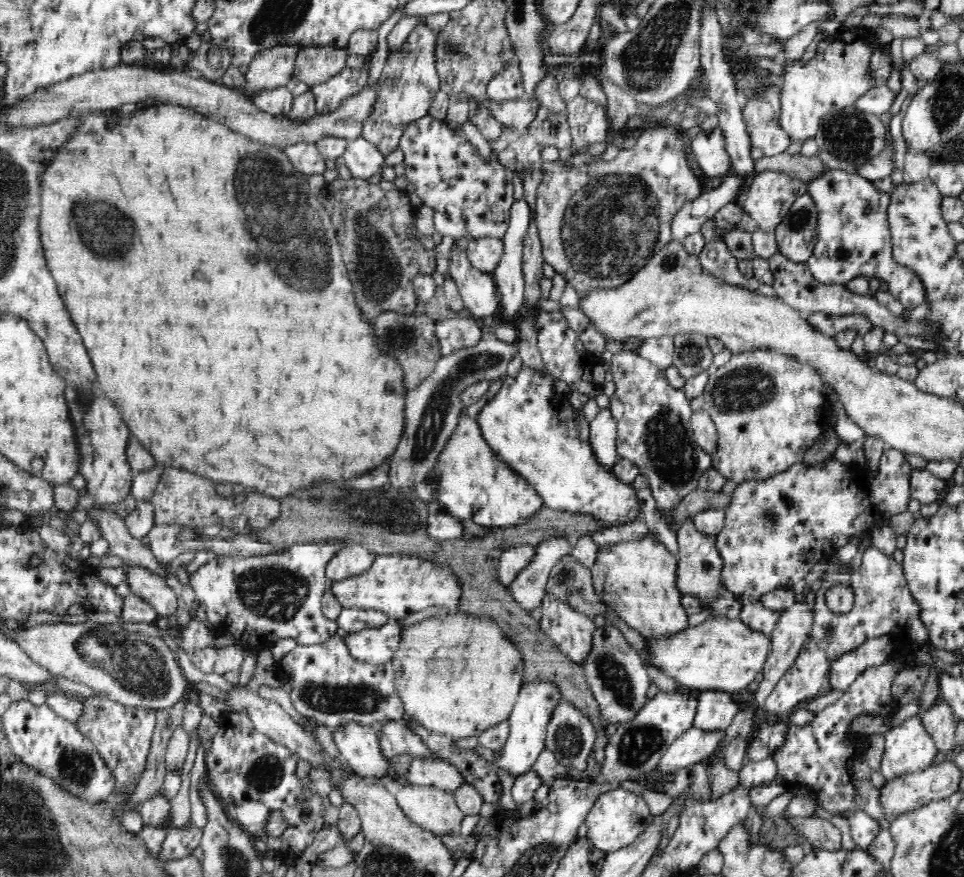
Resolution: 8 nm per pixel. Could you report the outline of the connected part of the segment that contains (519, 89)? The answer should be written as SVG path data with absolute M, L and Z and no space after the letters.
M513 59L504 70L497 72L487 84L487 98L493 102L524 98L523 76L519 61Z

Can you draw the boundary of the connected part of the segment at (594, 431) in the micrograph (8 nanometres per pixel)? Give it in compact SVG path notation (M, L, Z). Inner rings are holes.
M610 409L601 410L597 415L589 425L589 440L596 461L611 472L616 462L622 459L616 446L617 423Z

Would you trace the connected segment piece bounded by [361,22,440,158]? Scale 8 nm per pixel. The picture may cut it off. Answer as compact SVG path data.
M424 22L408 35L400 51L388 57L383 73L379 78L377 100L373 111L363 122L361 137L376 146L386 158L400 147L401 136L408 123L428 115L428 108L434 96L440 90L440 81L435 67L436 34L430 31Z

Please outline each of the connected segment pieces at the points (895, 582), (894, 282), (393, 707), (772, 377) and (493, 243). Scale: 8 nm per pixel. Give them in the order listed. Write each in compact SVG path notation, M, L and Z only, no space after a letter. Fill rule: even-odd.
M877 547L863 552L862 564L858 570L850 567L838 569L824 578L815 594L813 606L814 621L807 642L802 646L796 661L776 684L774 692L765 700L763 712L774 719L788 721L788 718L812 699L818 699L832 691L830 665L840 656L860 648L870 638L892 638L896 641L896 652L913 654L914 646L930 646L930 636L921 620L921 610L907 586L902 565L893 557L885 556ZM848 586L855 594L852 611L838 616L825 603L825 592L832 587Z
M828 170L824 176L810 182L807 192L818 209L815 245L812 256L806 260L815 280L826 285L845 285L860 276L868 280L875 278L909 311L925 301L927 294L916 273L893 260L891 230L887 220L887 209L891 204L890 193L883 193L874 187L873 182L861 178L858 174L848 174L844 170Z
M333 635L323 644L297 645L276 666L280 689L290 695L291 704L303 716L316 719L329 730L350 722L371 726L384 720L401 720L404 705L395 690L395 672L391 662L372 665L355 660L343 638Z
M765 349L733 354L728 363L709 373L703 390L704 410L717 428L717 448L712 456L714 467L724 478L740 482L752 479L768 479L768 476L784 472L801 462L804 453L817 438L830 428L829 403L824 397L825 380L817 368L801 364L793 356Z
M482 237L462 244L472 267L482 273L493 273L498 267L504 249L497 238Z

